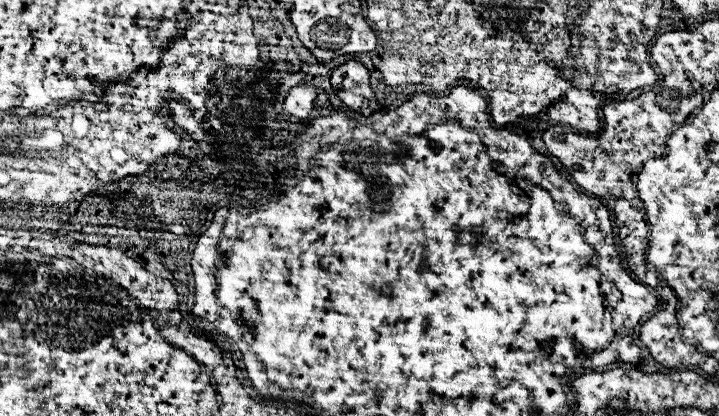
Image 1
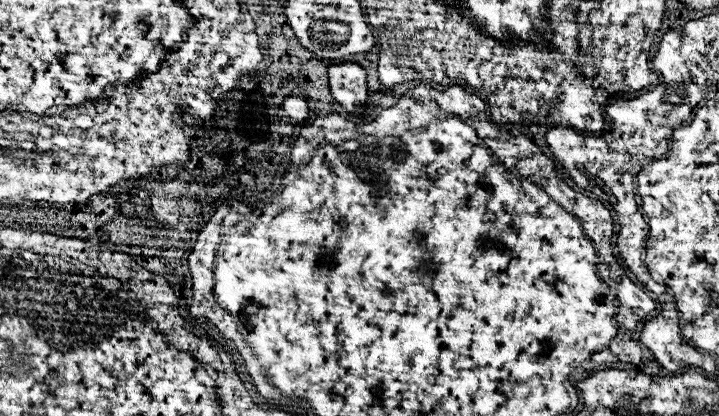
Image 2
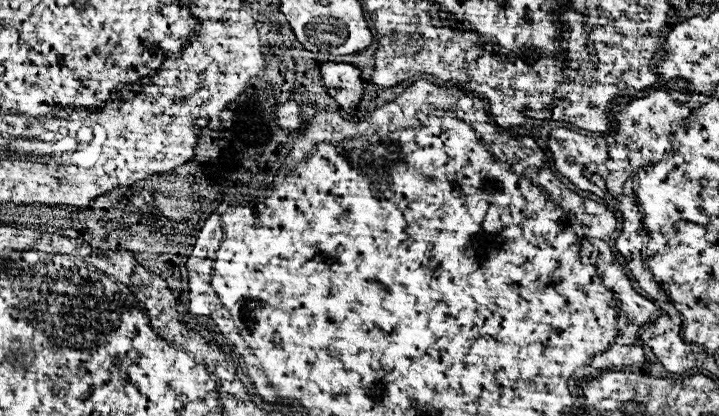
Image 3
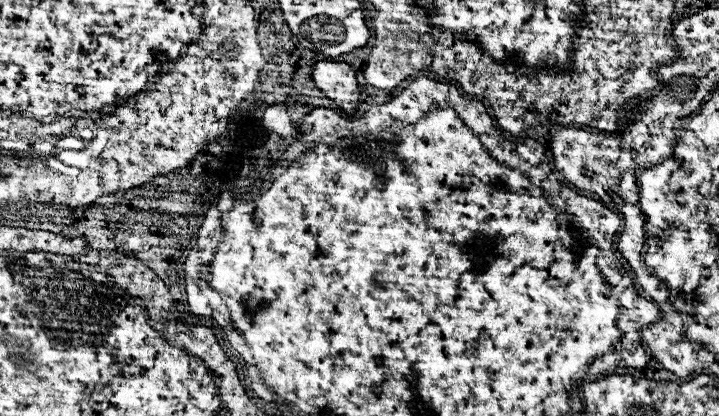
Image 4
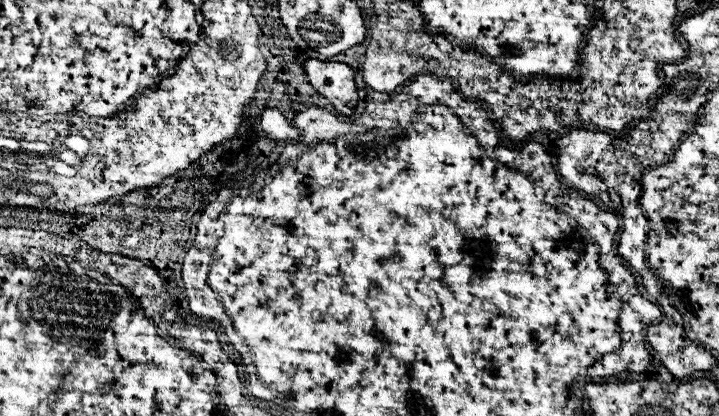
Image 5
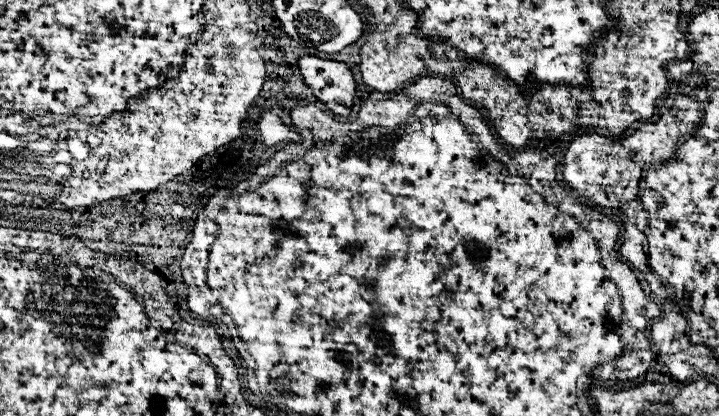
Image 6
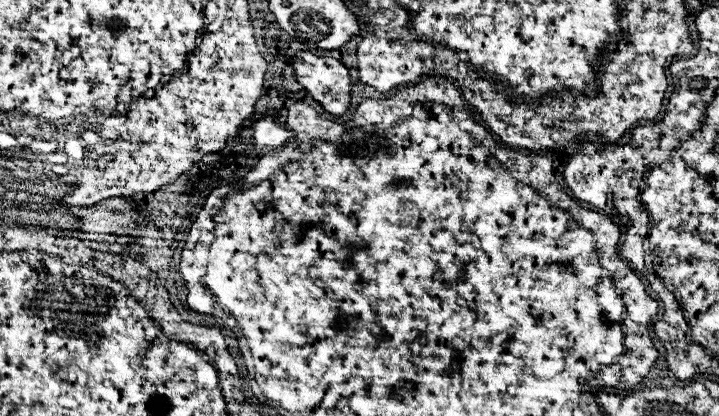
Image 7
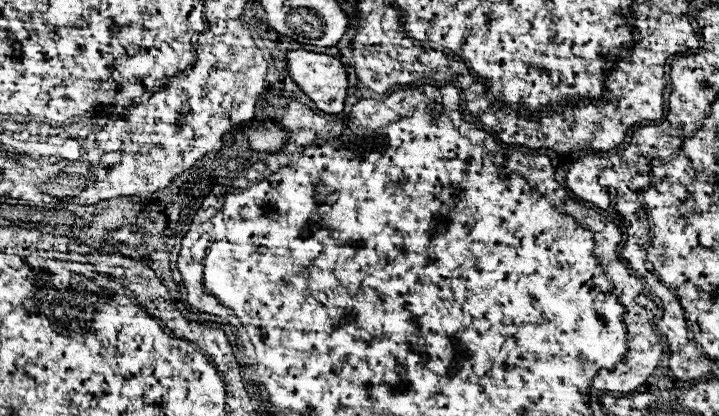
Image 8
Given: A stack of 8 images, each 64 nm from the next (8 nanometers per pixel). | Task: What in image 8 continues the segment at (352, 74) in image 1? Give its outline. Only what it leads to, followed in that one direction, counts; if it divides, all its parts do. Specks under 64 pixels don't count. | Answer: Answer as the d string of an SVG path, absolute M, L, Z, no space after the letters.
M292 50L288 52L288 66L292 80L304 90L306 96L310 96L316 106L326 114L340 114L344 110L346 90L348 90L348 78L342 62L328 54L316 54L306 50Z

